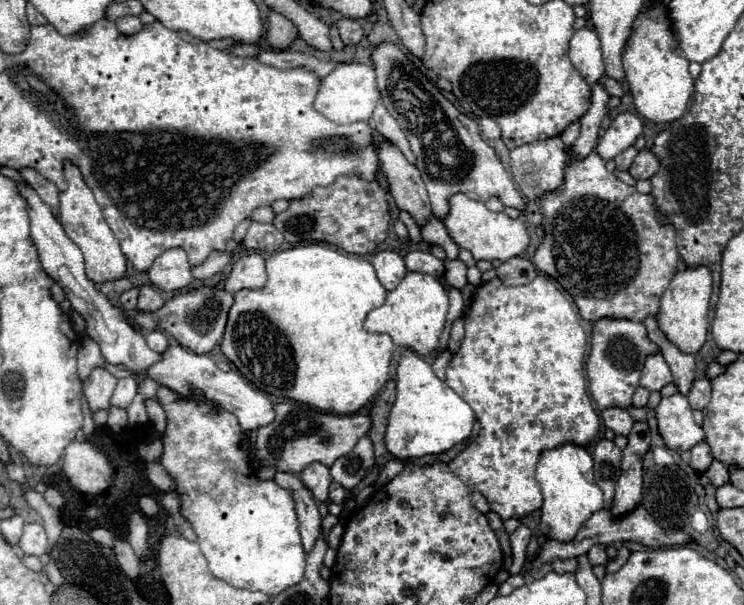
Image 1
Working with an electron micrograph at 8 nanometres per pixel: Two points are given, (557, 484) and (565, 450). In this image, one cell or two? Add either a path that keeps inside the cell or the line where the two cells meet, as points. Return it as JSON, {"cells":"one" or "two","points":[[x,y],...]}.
{"cells":"one","points":[[563,485]]}

